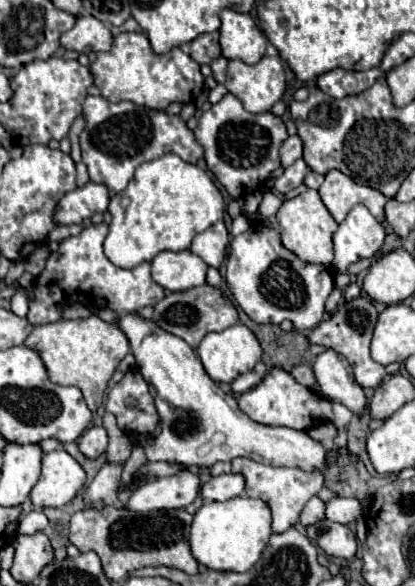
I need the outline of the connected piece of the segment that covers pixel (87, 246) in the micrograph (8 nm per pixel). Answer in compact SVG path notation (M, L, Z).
M107 223L89 225L81 231L81 235L67 237L59 249L51 253L45 271L33 283L33 299L27 315L33 325L59 321L61 311L75 301L89 307L109 307L119 315L125 315L147 305L157 305L157 301L165 297L163 287L155 285L151 279L151 263L141 263L135 269L121 269L105 257L103 239L107 231Z

